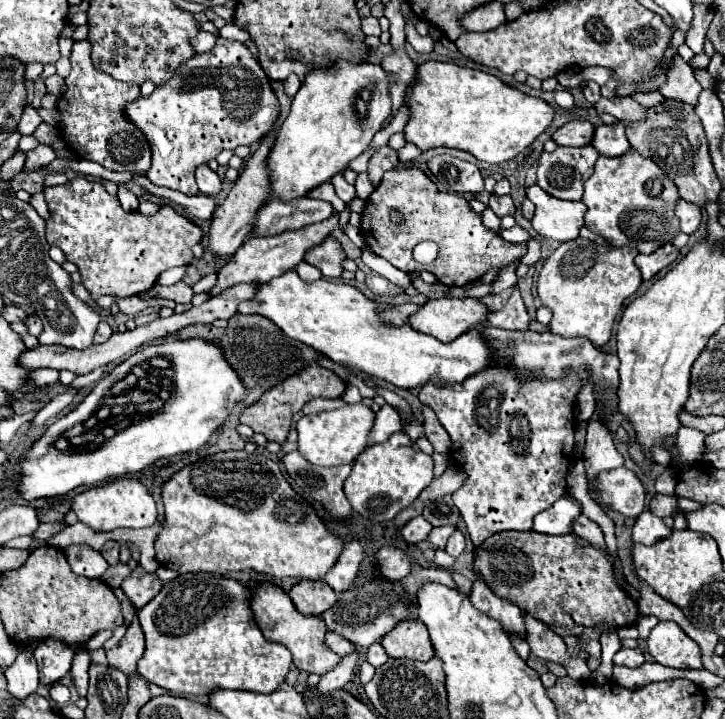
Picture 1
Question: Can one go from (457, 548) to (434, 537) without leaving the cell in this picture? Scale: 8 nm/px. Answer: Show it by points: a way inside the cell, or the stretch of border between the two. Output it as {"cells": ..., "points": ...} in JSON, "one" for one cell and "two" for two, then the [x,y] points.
{"cells":"two","points":[[445,549],[449,536],[457,529]]}

